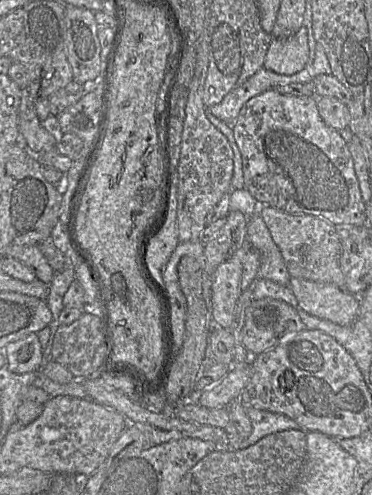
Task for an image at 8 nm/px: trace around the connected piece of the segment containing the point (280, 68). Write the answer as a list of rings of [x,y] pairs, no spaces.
[[[303,25],[299,31],[287,38],[272,39],[267,51],[264,67],[281,75],[294,75],[307,67],[309,46],[307,28]]]

